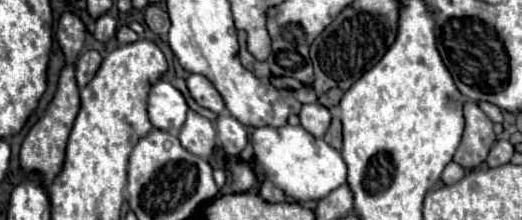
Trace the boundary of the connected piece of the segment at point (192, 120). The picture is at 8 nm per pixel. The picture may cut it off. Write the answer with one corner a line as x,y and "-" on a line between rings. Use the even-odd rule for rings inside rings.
189,110
187,120
179,134
179,142
191,154
199,158
209,158
215,148
215,128
207,118

